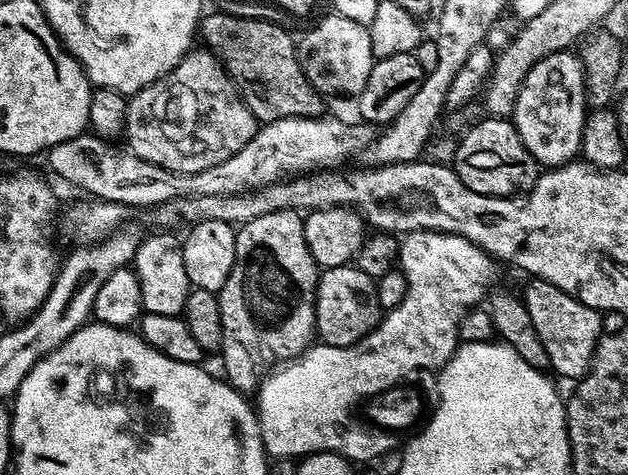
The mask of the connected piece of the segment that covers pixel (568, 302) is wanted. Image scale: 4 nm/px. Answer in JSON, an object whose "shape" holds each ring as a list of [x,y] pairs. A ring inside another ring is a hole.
{"shape":[[[533,278],[528,283],[525,292],[523,291],[523,299],[527,314],[531,314],[531,322],[535,322],[539,342],[543,342],[543,350],[547,350],[549,368],[561,376],[566,376],[570,382],[580,380],[589,373],[597,342],[603,335],[602,313],[579,302],[571,294],[563,294],[563,290],[559,290],[559,286],[551,286],[551,282]]]}

